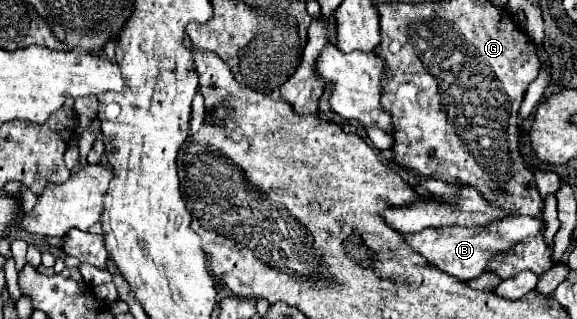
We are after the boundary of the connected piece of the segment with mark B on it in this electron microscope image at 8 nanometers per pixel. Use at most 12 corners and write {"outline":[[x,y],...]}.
{"outline":[[507,216],[481,228],[425,228],[403,240],[457,280],[493,252],[537,236],[543,220]]}

